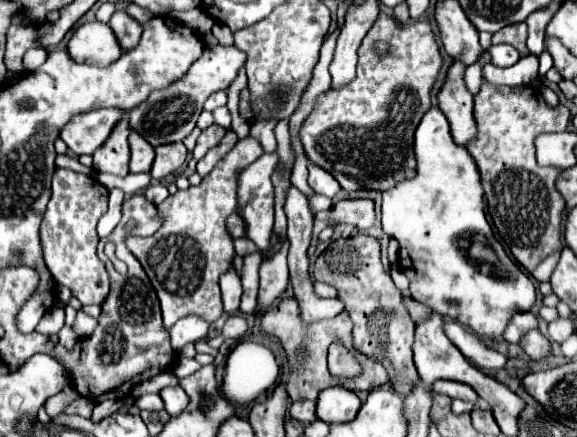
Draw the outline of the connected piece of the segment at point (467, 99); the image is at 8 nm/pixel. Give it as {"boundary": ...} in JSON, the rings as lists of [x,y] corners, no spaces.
{"boundary":[[[454,62],[448,72],[446,84],[438,94],[438,108],[446,114],[450,122],[452,138],[458,146],[468,146],[472,140],[476,140],[476,134],[478,134],[474,112],[472,112],[474,98],[466,90],[462,80],[464,68],[466,66],[462,66],[460,62]]]}

